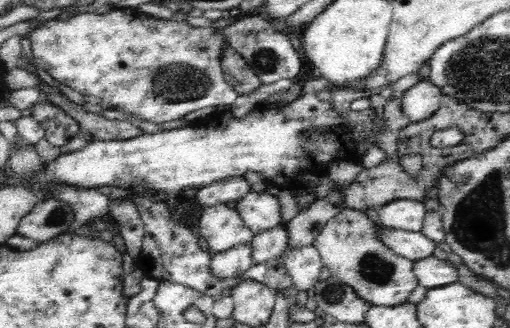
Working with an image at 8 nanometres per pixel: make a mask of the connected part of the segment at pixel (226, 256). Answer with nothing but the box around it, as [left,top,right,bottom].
[210,242,254,279]

